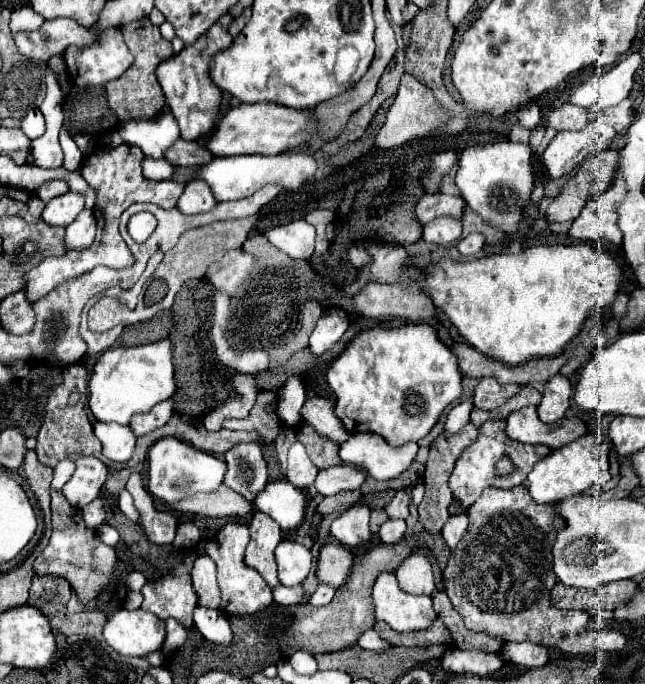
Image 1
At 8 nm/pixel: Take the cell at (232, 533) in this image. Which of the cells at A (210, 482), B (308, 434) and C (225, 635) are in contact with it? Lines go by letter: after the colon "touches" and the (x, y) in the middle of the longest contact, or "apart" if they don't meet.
A: apart
B: apart
C: touches (223, 612)

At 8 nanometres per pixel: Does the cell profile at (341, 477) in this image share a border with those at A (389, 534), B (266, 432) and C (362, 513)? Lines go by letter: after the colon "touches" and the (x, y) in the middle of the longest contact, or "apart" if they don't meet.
A: apart
B: apart
C: apart

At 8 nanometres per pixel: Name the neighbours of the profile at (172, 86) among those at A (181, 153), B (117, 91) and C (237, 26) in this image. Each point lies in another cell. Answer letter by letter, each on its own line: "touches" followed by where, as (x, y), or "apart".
A: touches (189, 141)
B: touches (158, 79)
C: touches (228, 31)

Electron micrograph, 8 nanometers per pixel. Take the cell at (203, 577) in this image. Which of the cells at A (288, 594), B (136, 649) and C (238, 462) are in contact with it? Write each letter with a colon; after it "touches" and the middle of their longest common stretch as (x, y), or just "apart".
A: apart
B: apart
C: apart

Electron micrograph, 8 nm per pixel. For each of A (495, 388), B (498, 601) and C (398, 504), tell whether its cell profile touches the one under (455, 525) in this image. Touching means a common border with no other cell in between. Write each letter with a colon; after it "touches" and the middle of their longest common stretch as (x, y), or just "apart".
A: apart
B: touches (464, 533)
C: apart

